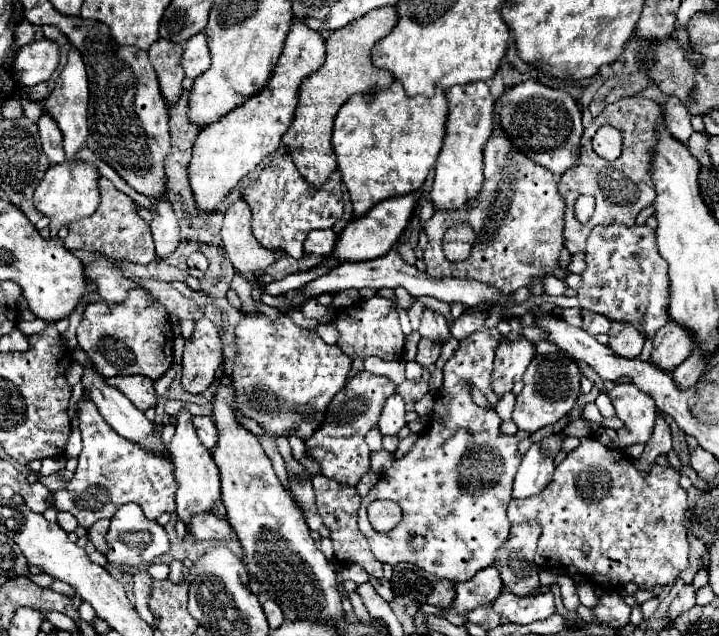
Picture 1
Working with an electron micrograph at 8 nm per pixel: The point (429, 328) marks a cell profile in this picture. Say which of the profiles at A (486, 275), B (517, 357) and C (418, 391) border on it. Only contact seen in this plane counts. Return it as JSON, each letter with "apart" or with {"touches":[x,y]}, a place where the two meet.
{"A":"apart","B":"apart","C":"apart"}

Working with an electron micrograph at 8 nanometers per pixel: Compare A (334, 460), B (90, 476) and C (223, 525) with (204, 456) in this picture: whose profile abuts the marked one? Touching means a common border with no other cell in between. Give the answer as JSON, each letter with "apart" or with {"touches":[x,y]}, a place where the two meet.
{"A":"apart","B":{"touches":[176,482]},"C":{"touches":[197,514]}}

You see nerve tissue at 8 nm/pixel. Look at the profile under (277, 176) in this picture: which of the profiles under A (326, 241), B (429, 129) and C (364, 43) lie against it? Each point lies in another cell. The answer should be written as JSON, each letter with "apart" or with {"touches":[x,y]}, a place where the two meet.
{"A":{"touches":[309,232]},"B":{"touches":[340,176]},"C":{"touches":[304,177]}}

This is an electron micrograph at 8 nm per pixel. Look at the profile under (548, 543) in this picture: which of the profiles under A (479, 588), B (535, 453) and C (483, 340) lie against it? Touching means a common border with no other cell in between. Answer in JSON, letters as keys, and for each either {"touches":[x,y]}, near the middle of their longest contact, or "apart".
{"A":"apart","B":{"touches":[540,491]},"C":{"touches":[506,512]}}

